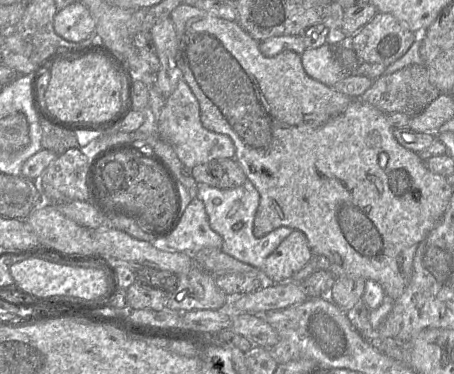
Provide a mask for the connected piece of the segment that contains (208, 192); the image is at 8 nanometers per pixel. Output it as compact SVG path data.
M248 179L241 186L232 189L219 189L207 184L199 184L197 198L204 203L211 229L223 239L221 250L255 268L262 268L266 257L293 231L290 227L282 226L261 238L254 235L254 219L260 195Z

